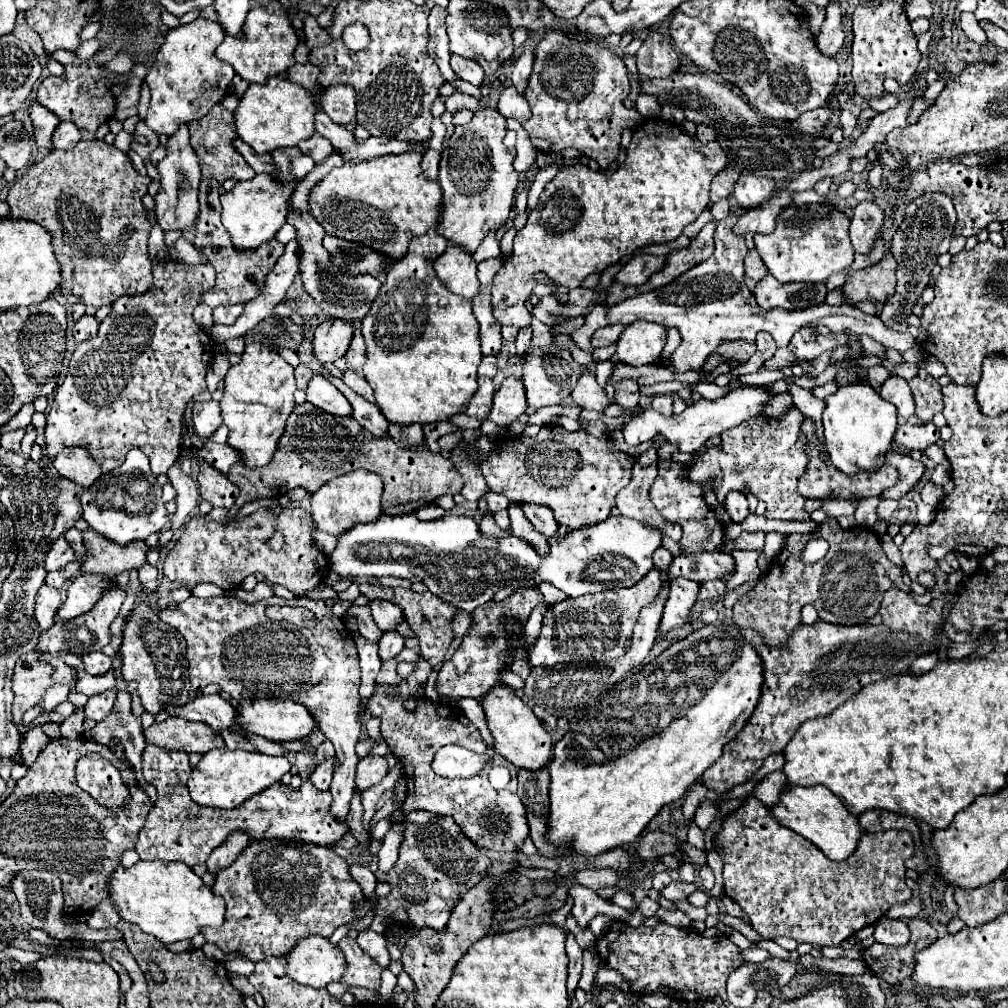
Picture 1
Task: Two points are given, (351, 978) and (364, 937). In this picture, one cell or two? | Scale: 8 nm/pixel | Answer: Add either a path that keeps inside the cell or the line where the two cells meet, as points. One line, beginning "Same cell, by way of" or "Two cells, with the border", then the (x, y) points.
Two cells, with the border (356, 940), (356, 943), (383, 968)

